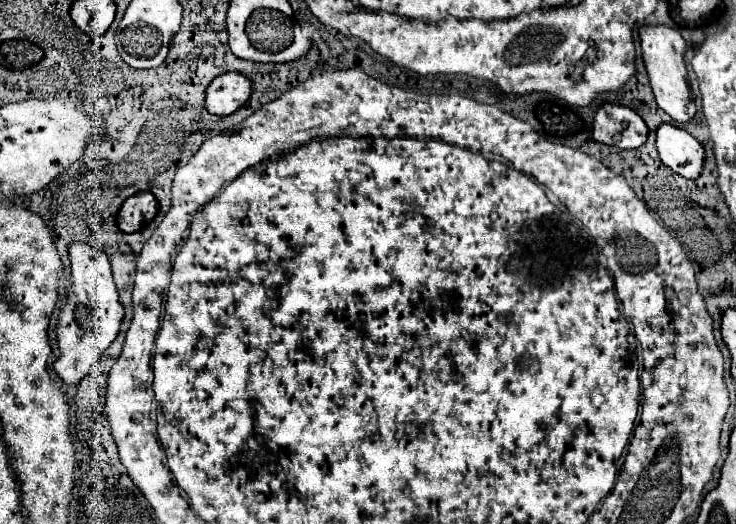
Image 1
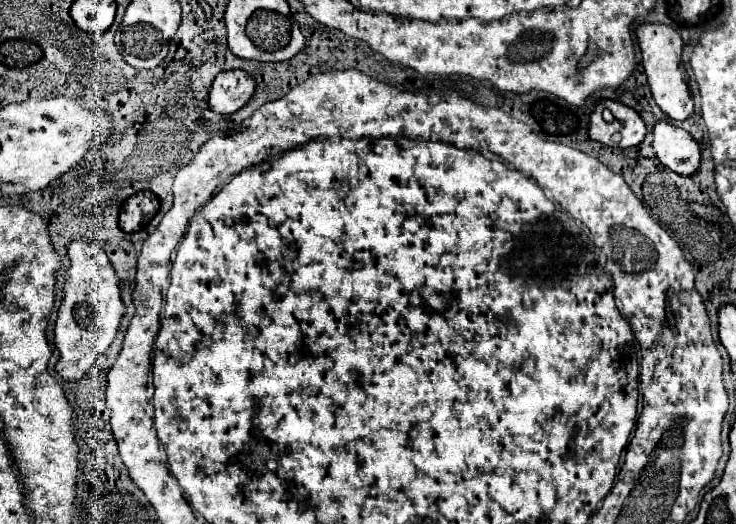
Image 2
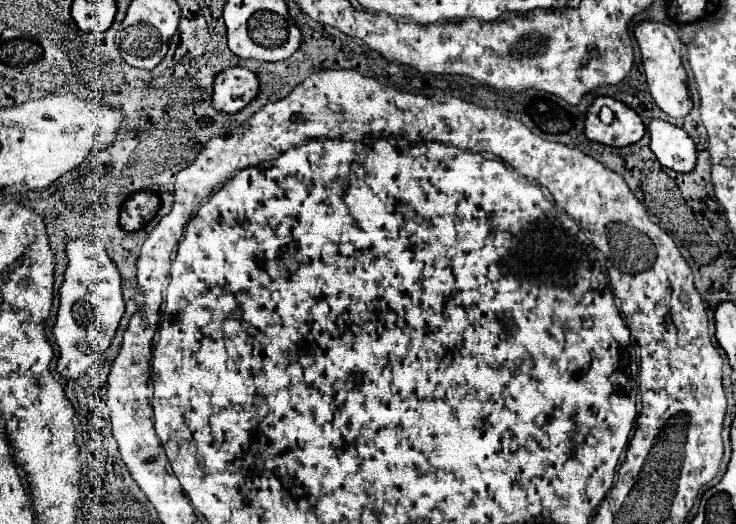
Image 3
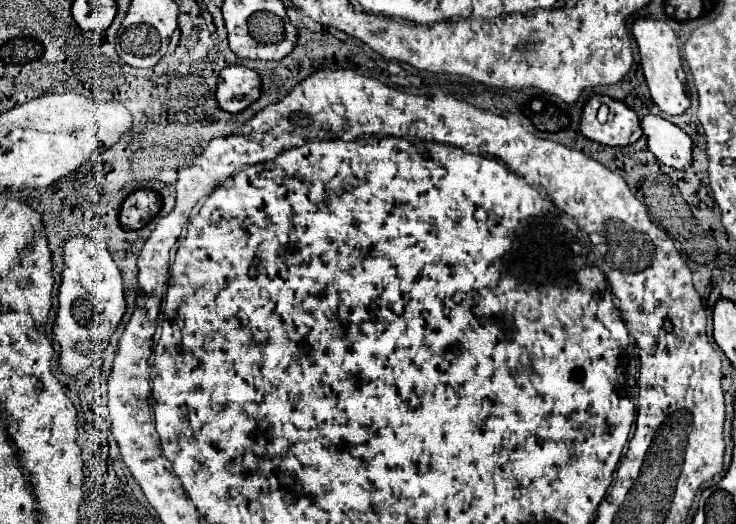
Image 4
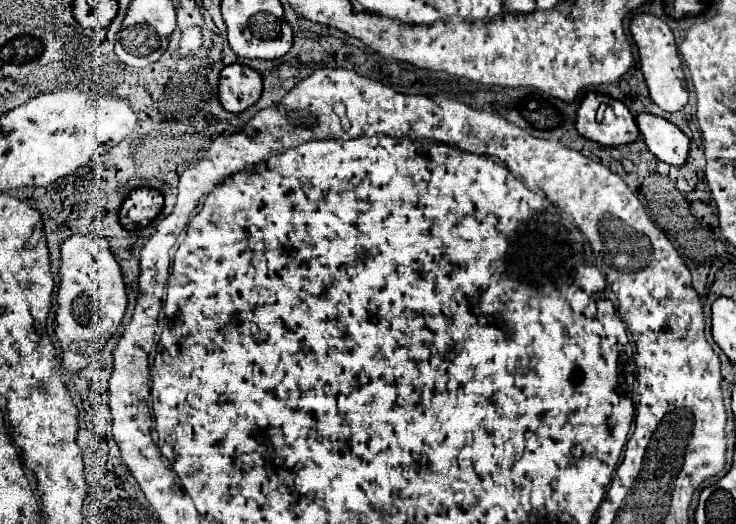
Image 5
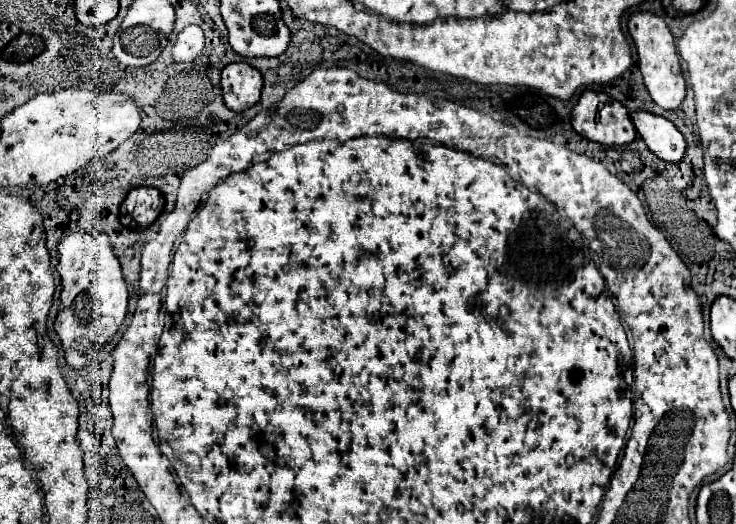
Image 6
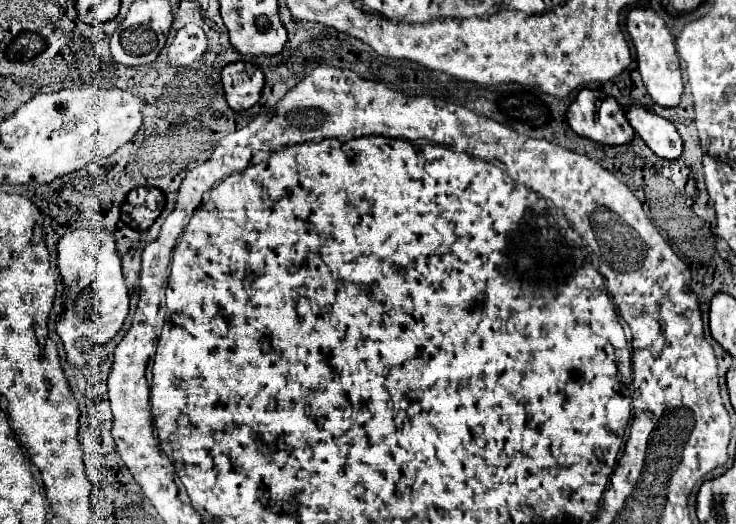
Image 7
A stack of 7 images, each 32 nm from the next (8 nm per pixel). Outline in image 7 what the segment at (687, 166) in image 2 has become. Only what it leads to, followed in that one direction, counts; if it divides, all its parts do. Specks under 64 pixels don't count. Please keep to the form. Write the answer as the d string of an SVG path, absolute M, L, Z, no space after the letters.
M632 104L626 108L626 118L634 132L652 148L654 154L660 158L678 158L682 154L682 140L672 122L660 118L652 110Z

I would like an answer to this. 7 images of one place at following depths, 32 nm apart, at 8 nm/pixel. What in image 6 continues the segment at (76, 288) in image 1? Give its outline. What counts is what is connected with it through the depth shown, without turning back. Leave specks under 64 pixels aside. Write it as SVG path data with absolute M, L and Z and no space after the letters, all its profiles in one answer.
M72 232L60 240L58 252L56 268L62 276L62 310L58 312L54 328L62 340L66 364L82 368L96 358L96 352L102 350L122 326L128 312L128 290L108 234Z

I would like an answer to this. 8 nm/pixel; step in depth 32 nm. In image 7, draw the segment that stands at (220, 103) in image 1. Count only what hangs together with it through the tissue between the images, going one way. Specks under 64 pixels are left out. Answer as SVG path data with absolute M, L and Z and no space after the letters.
M232 62L222 70L222 86L234 110L248 110L262 96L264 72L252 62Z

